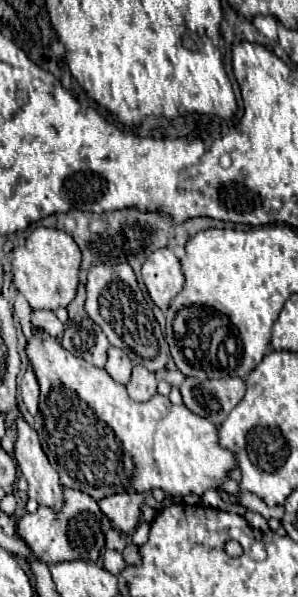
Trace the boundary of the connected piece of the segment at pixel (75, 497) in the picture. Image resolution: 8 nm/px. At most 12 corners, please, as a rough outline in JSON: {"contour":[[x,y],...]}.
{"contour":[[64,488],[60,510],[24,514],[18,534],[46,564],[96,562],[112,528]]}

